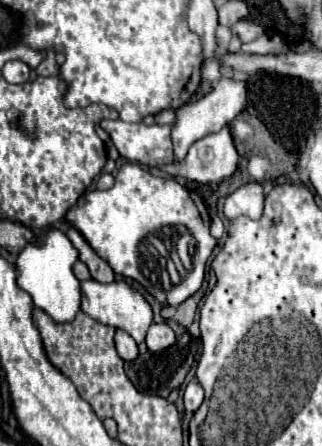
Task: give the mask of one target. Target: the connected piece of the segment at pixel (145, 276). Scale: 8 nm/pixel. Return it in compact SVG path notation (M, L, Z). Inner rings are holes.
M126 162L116 174L116 184L110 190L86 192L86 198L76 202L68 210L66 220L82 232L88 244L112 266L116 274L140 282L156 300L178 306L192 294L196 294L204 282L206 260L216 248L216 238L210 236L210 214L200 194L180 186L176 180L150 174L146 168L134 162Z

